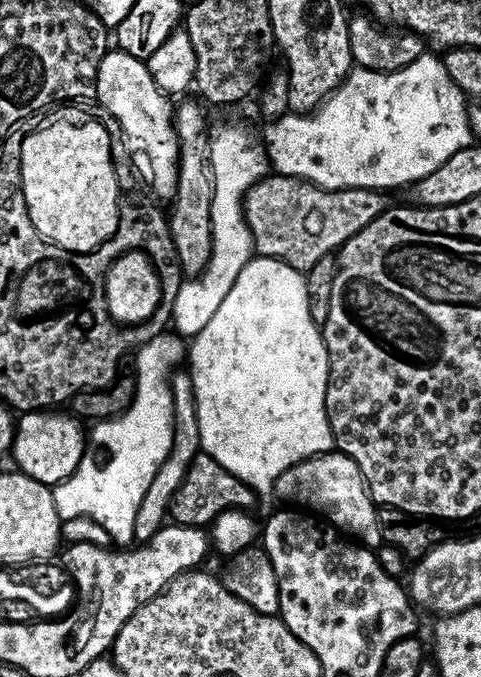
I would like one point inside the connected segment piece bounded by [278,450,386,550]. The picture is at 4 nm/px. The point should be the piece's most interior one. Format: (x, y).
(332, 482)

